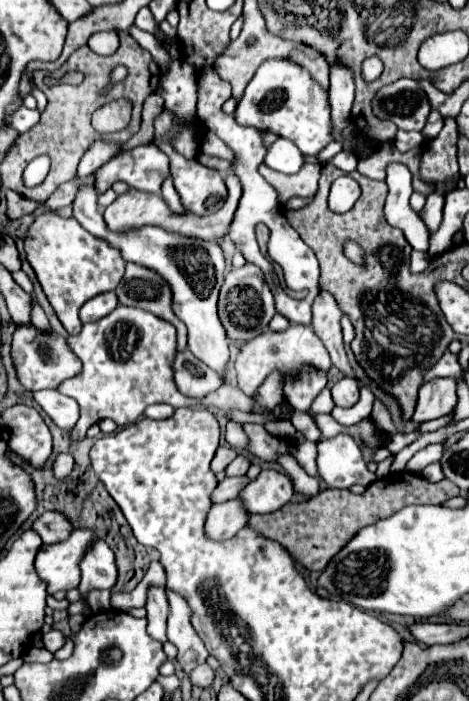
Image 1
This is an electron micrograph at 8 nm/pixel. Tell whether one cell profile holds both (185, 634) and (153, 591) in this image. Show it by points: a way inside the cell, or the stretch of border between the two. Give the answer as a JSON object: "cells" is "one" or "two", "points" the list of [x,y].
{"cells":"two","points":[[167,590],[167,597],[170,607],[169,616],[167,619],[167,641]]}

